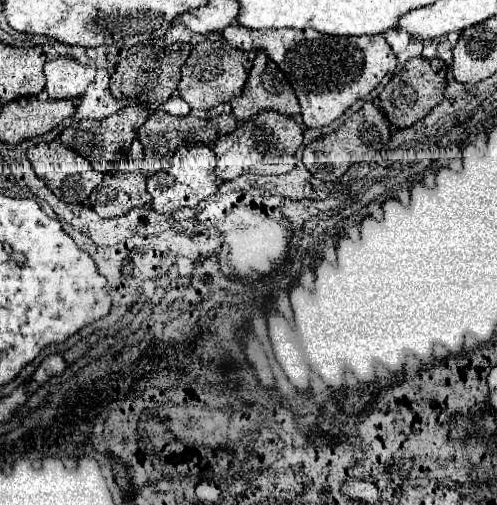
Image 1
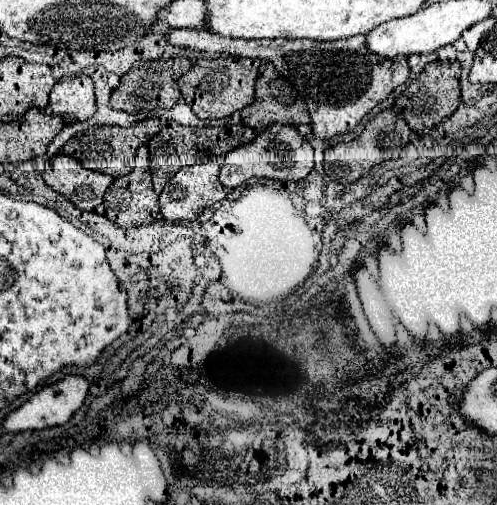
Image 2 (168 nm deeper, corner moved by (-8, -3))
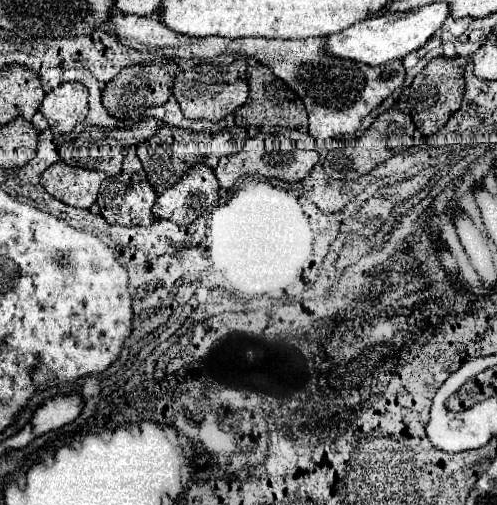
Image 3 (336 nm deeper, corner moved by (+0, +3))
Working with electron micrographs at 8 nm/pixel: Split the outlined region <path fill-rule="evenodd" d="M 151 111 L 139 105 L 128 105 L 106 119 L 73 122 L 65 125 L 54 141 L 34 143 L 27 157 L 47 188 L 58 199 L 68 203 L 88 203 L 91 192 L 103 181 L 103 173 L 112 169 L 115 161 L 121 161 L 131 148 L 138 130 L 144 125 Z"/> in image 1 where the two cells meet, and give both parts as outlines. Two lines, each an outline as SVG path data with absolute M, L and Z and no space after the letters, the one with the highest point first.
M128 105L128 107L121 109L121 111L110 117L106 117L106 119L78 120L68 126L65 125L65 129L58 138L64 146L73 149L75 153L85 158L94 171L105 173L112 169L115 161L122 162L121 159L127 155L133 140L138 135L138 130L144 125L150 114L151 111L147 110L146 107Z
M59 138L54 141L34 143L27 151L27 157L37 174L41 178L47 188L50 189L58 199L63 199L68 203L88 203L91 192L97 185L103 181L103 172L94 171L91 164L61 143Z

